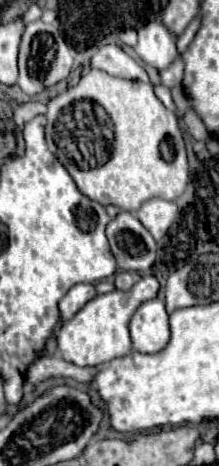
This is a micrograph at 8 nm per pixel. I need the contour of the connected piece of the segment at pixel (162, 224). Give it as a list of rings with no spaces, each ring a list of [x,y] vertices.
[[[151,198],[139,208],[137,218],[153,234],[153,238],[159,240],[169,230],[169,226],[173,224],[177,214],[179,214],[179,210],[177,210],[175,202],[161,200],[161,198]]]

